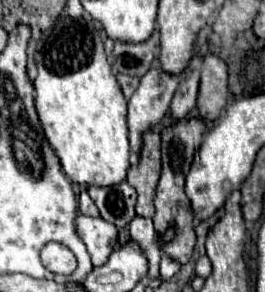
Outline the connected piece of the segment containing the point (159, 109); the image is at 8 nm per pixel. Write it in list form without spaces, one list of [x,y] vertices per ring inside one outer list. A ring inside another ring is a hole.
[[[155,61],[151,71],[143,75],[139,89],[129,99],[129,139],[137,159],[139,149],[143,147],[143,133],[147,133],[147,129],[153,129],[165,119],[177,85],[179,77],[165,75],[159,67],[159,61]]]

